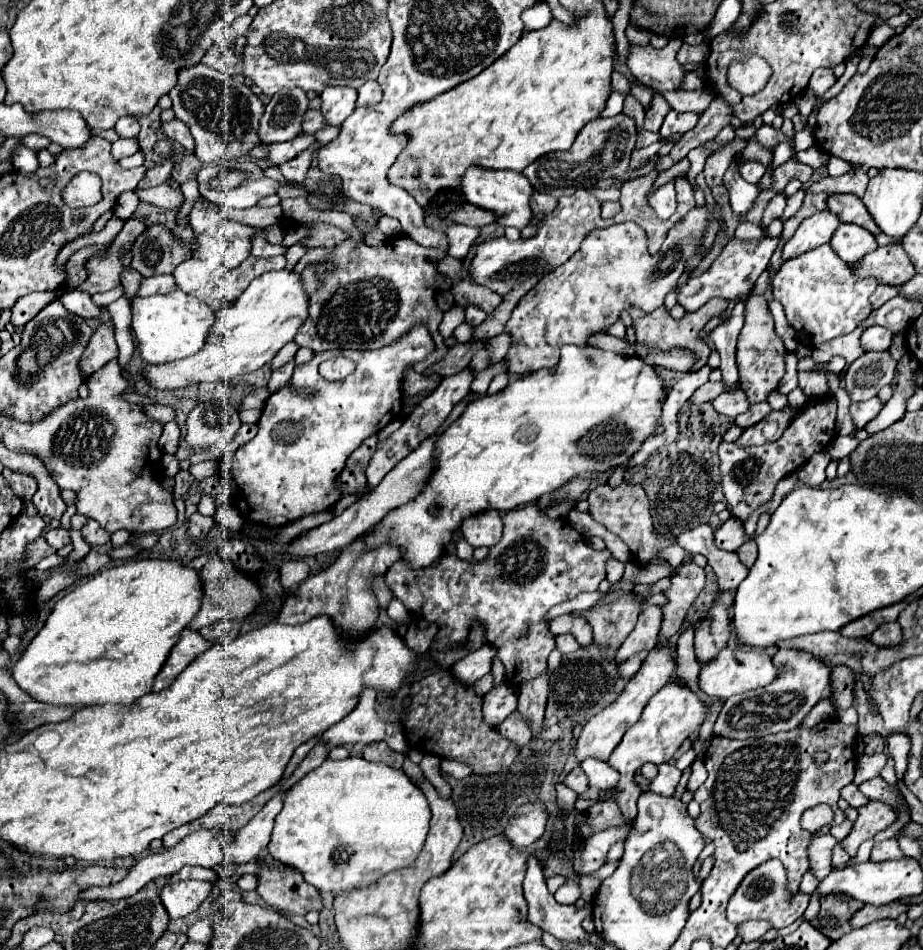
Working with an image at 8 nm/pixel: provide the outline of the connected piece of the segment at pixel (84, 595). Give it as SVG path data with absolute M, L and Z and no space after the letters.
M137 560L101 570L57 600L45 626L13 666L13 678L35 700L49 704L83 706L133 702L151 692L155 676L171 648L177 644L181 632L191 622L191 616L199 612L201 602L203 580L199 580L199 572L195 572L195 568L187 568L181 560Z

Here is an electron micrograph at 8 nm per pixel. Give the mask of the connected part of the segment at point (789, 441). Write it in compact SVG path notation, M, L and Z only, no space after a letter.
M833 396L813 398L809 400L801 412L791 420L783 436L771 444L739 448L737 444L721 442L719 458L721 458L721 486L727 500L727 506L735 518L747 522L749 516L763 504L773 498L773 490L777 482L795 472L805 460L809 460L815 452L821 452L827 442L831 442L835 434L835 414L837 414L837 400Z

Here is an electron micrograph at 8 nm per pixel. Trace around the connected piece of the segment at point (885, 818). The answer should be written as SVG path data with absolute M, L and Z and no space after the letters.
M877 800L867 802L863 808L859 808L859 818L855 820L851 834L841 842L841 846L849 856L855 856L863 840L873 838L877 832L891 826L895 818L897 818L897 812L889 804L877 802Z

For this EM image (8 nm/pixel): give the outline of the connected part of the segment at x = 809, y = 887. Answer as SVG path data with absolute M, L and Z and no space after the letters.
M807 870L805 874L803 874L803 880L801 880L801 892L805 892L805 894L811 894L815 888L817 888L817 884L819 884L819 880L817 880L817 876L811 872L811 870Z

